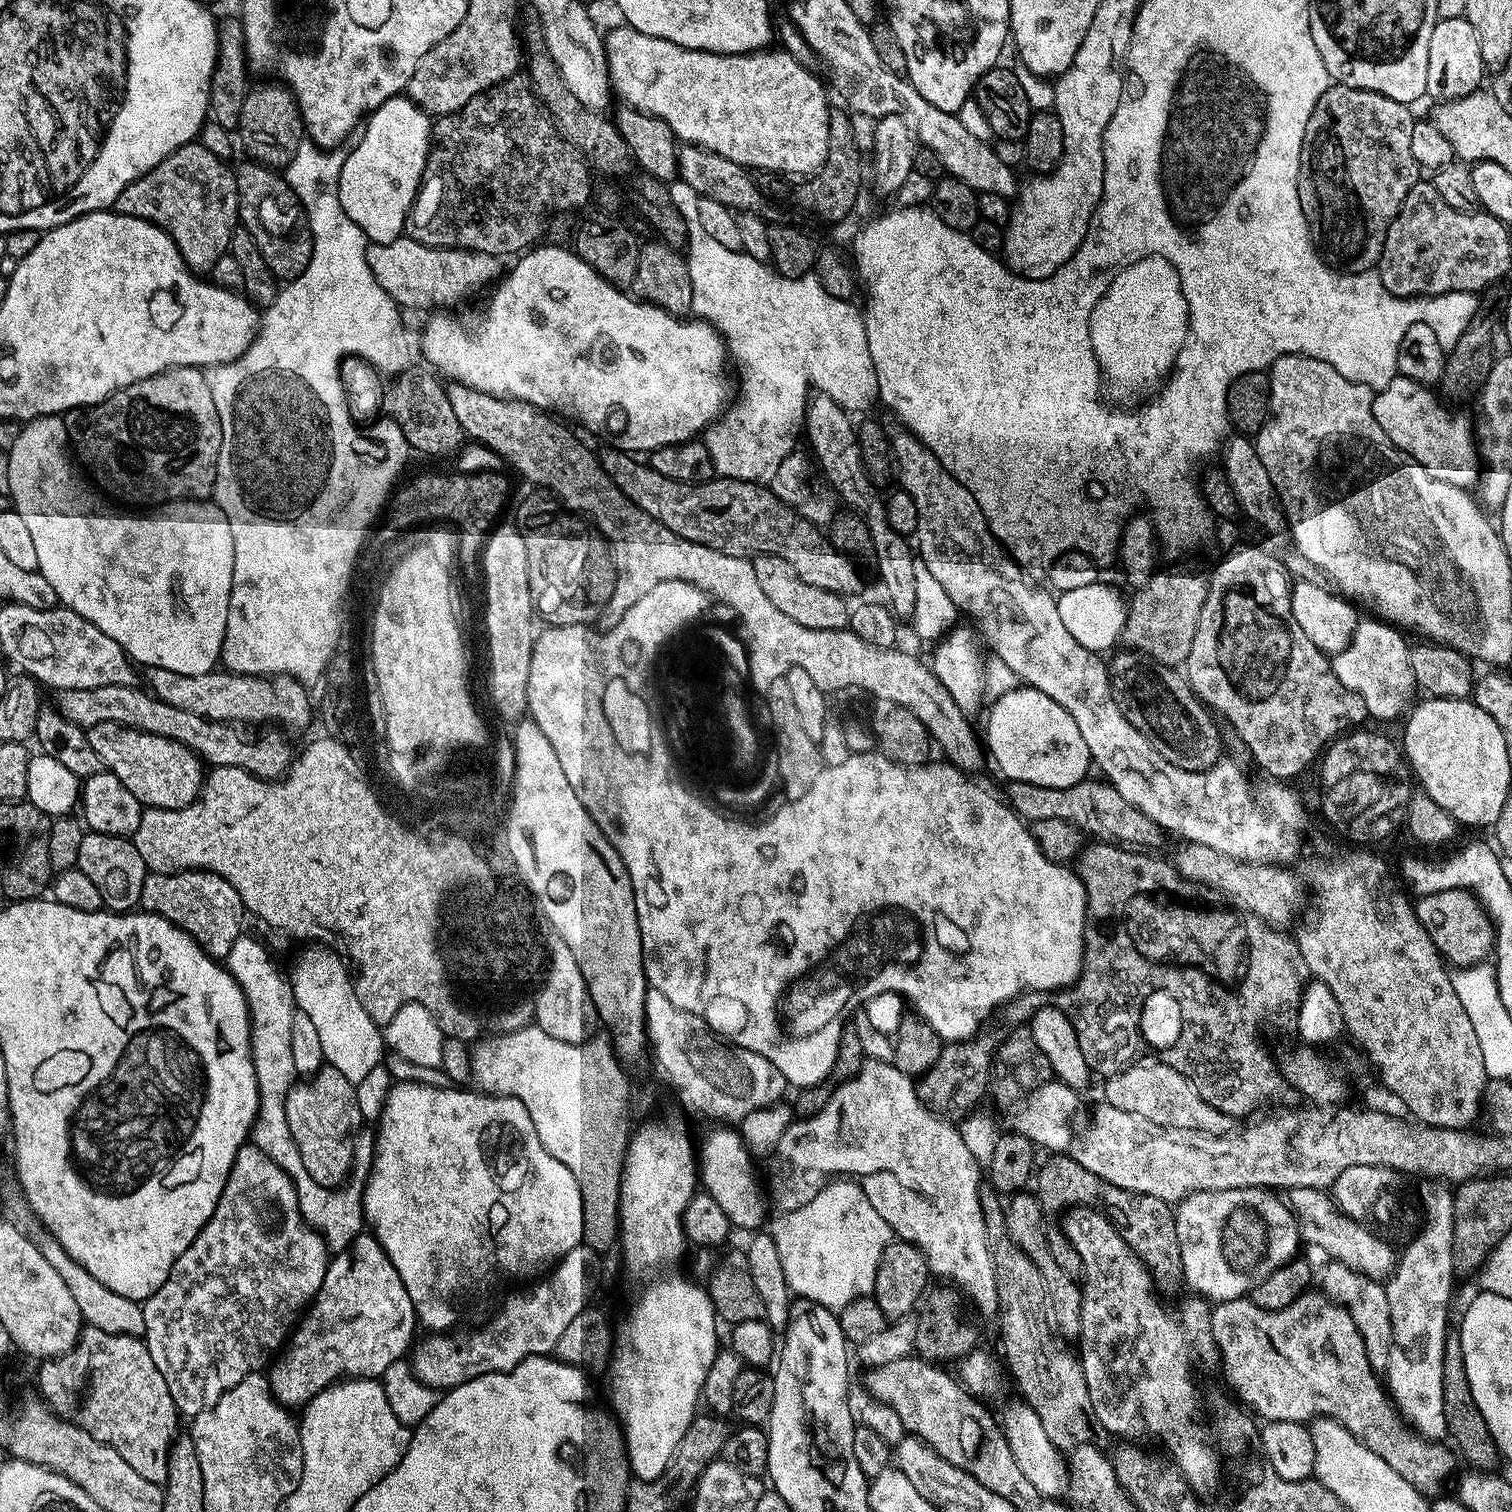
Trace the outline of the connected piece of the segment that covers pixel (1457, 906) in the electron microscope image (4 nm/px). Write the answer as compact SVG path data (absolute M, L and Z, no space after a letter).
M1451 888L1429 892L1419 898L1421 900L1417 899L1414 904L1418 922L1422 922L1426 934L1430 934L1434 946L1449 965L1457 969L1468 968L1485 963L1493 955L1496 930L1488 911L1476 899L1475 892L1469 892L1466 888Z

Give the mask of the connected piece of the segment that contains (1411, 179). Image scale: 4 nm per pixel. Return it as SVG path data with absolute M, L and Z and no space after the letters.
M1333 83L1318 98L1318 106L1314 106L1314 114L1310 114L1310 122L1306 122L1306 134L1302 142L1302 154L1300 155L1300 169L1298 170L1298 202L1302 206L1302 214L1308 223L1308 234L1319 257L1329 269L1342 272L1362 272L1367 273L1368 268L1375 269L1380 262L1382 246L1386 242L1386 230L1390 230L1390 222L1398 214L1402 202L1406 202L1406 194L1421 179L1422 169L1418 162L1414 162L1414 153L1410 146L1410 137L1416 120L1412 116L1413 109L1402 102L1394 102L1394 98L1386 98L1377 92L1362 90L1361 88L1351 88L1345 84Z

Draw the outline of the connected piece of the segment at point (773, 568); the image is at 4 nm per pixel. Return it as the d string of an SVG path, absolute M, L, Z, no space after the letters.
M757 554L751 557L754 574L762 585L762 594L782 610L782 614L794 618L801 626L810 630L842 630L849 627L849 601L838 592L822 590L822 586L810 586L810 582L802 582L798 574L794 574L794 566L786 562L786 558L778 558L774 554Z

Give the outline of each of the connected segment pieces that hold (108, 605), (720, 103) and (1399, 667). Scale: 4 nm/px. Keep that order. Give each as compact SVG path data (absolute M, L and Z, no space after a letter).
M60 414L39 416L36 420L27 421L21 427L18 438L12 443L8 458L11 503L16 512L22 516L22 522L26 522L26 527L30 530L35 553L38 554L38 570L46 578L46 582L54 586L57 601L63 607L74 610L82 618L86 618L94 626L98 626L102 634L110 634L110 638L114 638L114 642L122 646L128 659L137 665L144 668L174 670L174 674L206 674L213 671L220 660L222 642L226 634L226 614L230 610L230 590L234 582L234 534L230 534L230 522L220 505L203 500L178 500L157 507L155 510L119 512L118 509L111 508L107 504L109 501L83 475L80 477L76 473L77 465L70 455L68 431L64 425L63 415Z
M619 26L606 32L604 36L604 53L608 59L608 78L617 97L620 96L625 105L630 108L637 108L640 112L647 112L649 116L657 116L670 126L670 130L681 141L690 144L699 144L701 148L710 150L714 154L722 154L722 158L730 158L730 162L743 164L749 170L764 168L765 173L781 174L789 172L796 178L811 177L821 166L828 156L828 113L830 103L824 88L820 85L819 75L816 72L808 72L789 52L783 50L761 50L750 52L743 56L721 56L719 52L699 52L693 48L683 48L674 42L666 42L666 38L654 38L650 34L642 34L638 30L627 26Z
M1361 619L1357 623L1351 642L1341 652L1335 653L1332 669L1342 686L1354 690L1362 702L1366 702L1366 710L1373 721L1399 721L1418 696L1416 679L1408 661L1410 644L1404 641L1405 633L1399 627L1383 619L1375 619Z

